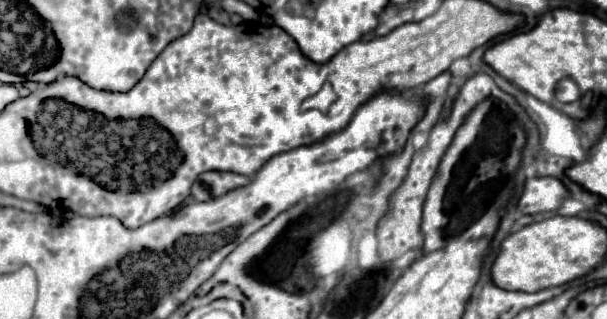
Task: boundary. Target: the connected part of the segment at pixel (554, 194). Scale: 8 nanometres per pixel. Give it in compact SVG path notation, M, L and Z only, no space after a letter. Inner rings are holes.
M533 177L525 183L519 211L525 215L555 211L569 197L567 187L557 177Z

